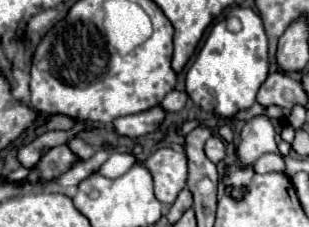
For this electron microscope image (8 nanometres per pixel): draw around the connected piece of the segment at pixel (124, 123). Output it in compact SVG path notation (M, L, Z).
M155 105L137 115L125 115L125 117L115 119L115 131L119 135L127 135L127 137L135 139L135 137L157 131L161 127L163 119L165 119L165 111L161 109L161 105Z

